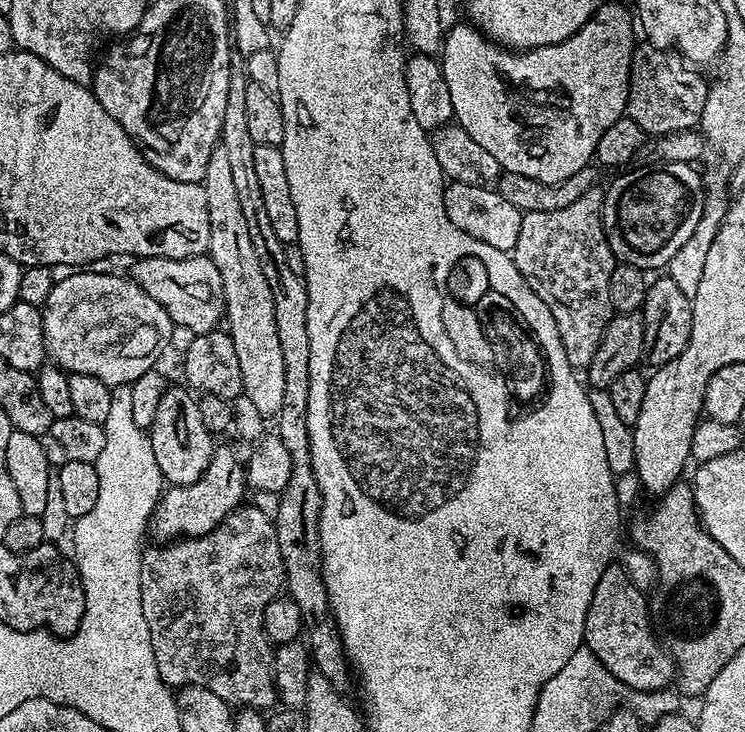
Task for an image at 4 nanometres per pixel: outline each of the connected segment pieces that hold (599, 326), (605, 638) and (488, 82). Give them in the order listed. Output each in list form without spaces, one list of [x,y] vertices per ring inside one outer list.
[[[595,186],[562,209],[548,213],[525,212],[522,230],[518,230],[518,242],[512,247],[510,255],[528,283],[540,291],[542,302],[546,302],[550,314],[554,314],[556,329],[564,347],[563,355],[568,356],[573,364],[569,365],[576,370],[587,369],[608,328],[608,321],[614,315],[610,302],[610,274],[616,269],[618,261],[604,233],[604,192]]]
[[[613,562],[606,570],[602,570],[602,578],[598,578],[598,586],[594,586],[594,598],[590,598],[590,610],[586,610],[586,626],[584,627],[584,644],[610,670],[615,680],[620,681],[625,689],[633,688],[636,692],[656,692],[673,683],[677,673],[673,657],[658,643],[657,633],[650,623],[650,604],[640,593],[640,588],[628,577],[624,568]]]
[[[601,3],[595,16],[569,40],[541,48],[513,50],[493,44],[479,28],[459,22],[442,40],[440,68],[450,90],[455,123],[478,146],[494,154],[505,173],[525,175],[548,184],[562,183],[593,163],[598,138],[625,115],[630,99],[628,74],[632,70],[634,20],[620,4]]]

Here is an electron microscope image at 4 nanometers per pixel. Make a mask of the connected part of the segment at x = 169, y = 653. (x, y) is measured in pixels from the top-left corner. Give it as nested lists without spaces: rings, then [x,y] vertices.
[[[241,506],[235,508],[232,513],[221,522],[217,528],[210,530],[205,536],[189,536],[187,538],[181,538],[168,543],[163,546],[156,546],[160,548],[152,548],[143,553],[141,558],[141,574],[140,574],[140,589],[142,590],[142,615],[146,618],[146,626],[150,630],[150,646],[154,646],[154,662],[158,662],[158,674],[162,677],[165,684],[173,690],[179,690],[181,688],[187,688],[189,686],[193,688],[205,688],[210,690],[214,694],[218,694],[218,698],[222,698],[229,706],[247,706],[257,710],[268,710],[277,703],[278,697],[276,695],[276,684],[272,680],[272,658],[274,655],[274,645],[266,638],[264,633],[264,627],[262,626],[262,614],[266,610],[266,606],[270,606],[270,602],[274,597],[281,595],[282,589],[286,584],[286,573],[284,571],[284,559],[282,558],[282,550],[278,550],[278,534],[276,533],[276,525],[270,519],[266,518],[260,510],[253,506]]]

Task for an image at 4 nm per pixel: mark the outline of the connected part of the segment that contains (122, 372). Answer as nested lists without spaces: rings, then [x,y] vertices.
[[[76,270],[68,278],[56,282],[50,290],[50,298],[42,305],[44,313],[44,341],[48,356],[59,367],[69,373],[81,372],[102,378],[109,386],[133,384],[142,374],[157,367],[156,359],[164,352],[168,339],[174,333],[170,314],[146,290],[142,290],[131,278],[92,272],[96,270]]]

